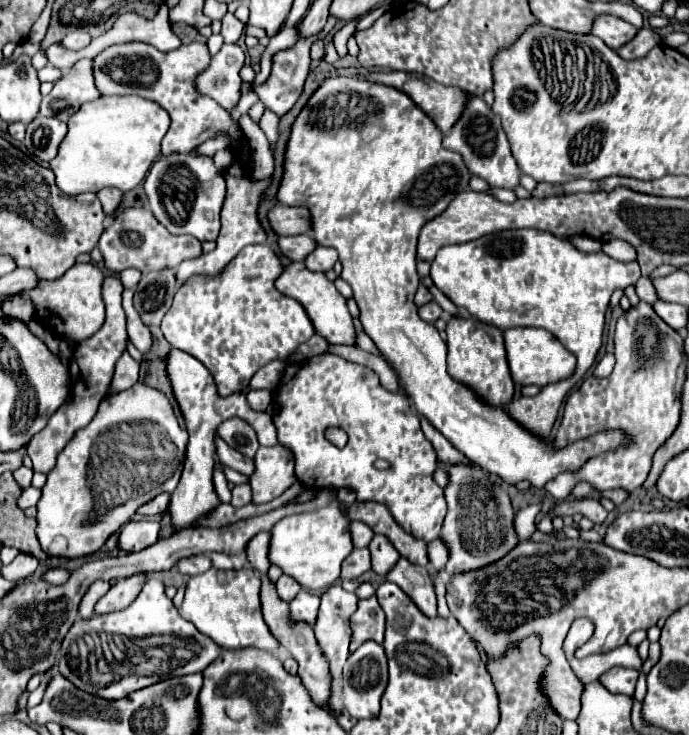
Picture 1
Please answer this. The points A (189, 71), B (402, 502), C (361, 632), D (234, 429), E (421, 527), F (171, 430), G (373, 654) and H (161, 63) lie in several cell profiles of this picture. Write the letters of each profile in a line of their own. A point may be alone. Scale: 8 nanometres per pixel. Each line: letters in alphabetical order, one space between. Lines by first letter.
A H
B E
C
D
F
G

